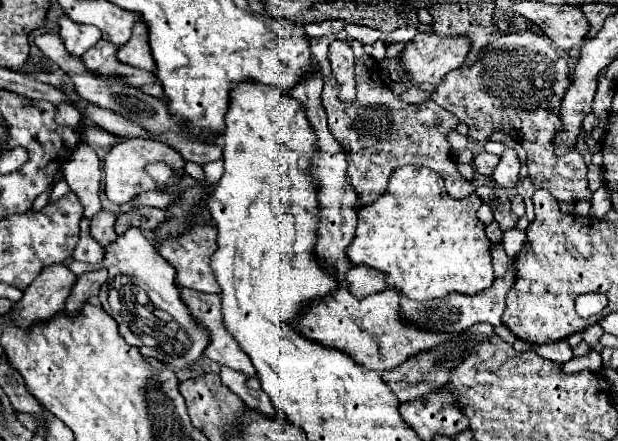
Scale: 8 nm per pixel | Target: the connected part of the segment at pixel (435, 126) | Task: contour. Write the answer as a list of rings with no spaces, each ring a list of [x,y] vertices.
[[[313,38],[311,40],[311,54],[321,66],[321,76],[323,76],[323,106],[329,116],[329,130],[341,144],[341,148],[347,154],[349,168],[347,168],[347,178],[351,186],[355,188],[357,196],[357,206],[363,208],[371,202],[375,202],[393,174],[393,170],[415,164],[415,166],[427,166],[435,170],[443,180],[445,180],[445,190],[451,198],[467,198],[475,192],[471,182],[463,178],[455,162],[451,160],[451,146],[447,142],[449,130],[457,128],[459,120],[451,112],[445,112],[439,104],[433,104],[431,100],[423,104],[403,104],[399,96],[395,96],[377,76],[377,64],[375,60],[365,54],[363,44],[357,40],[351,40],[351,48],[355,54],[355,80],[357,80],[357,100],[353,104],[343,104],[337,94],[339,94],[339,84],[333,80],[331,66],[327,60],[327,48],[333,42],[333,38]]]

